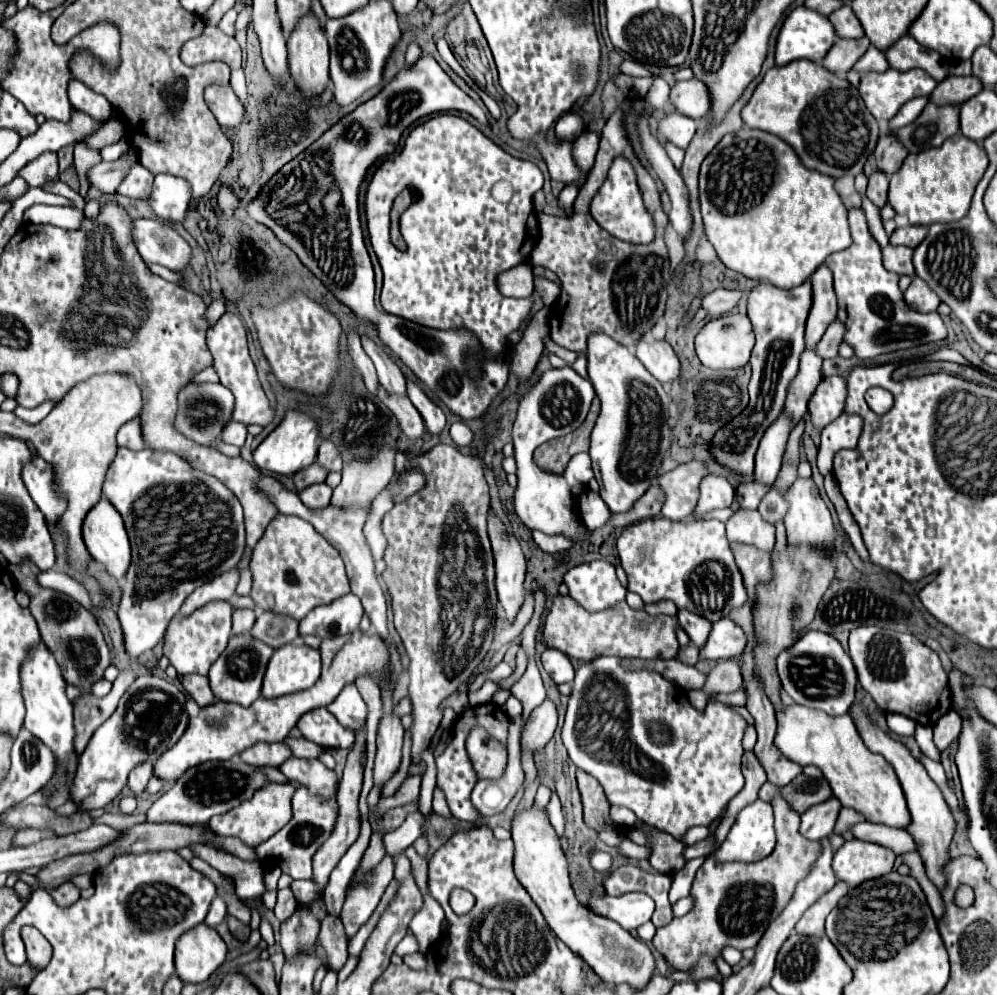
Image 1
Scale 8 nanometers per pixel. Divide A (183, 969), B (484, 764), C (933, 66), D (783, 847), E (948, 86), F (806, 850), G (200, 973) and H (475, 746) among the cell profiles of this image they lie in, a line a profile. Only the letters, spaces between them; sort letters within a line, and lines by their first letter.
A G
B H
C
D F
E

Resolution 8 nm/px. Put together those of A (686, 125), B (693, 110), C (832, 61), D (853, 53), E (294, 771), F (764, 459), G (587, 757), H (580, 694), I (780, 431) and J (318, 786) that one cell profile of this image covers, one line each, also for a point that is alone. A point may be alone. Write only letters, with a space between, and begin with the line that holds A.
A
B
C D
E J
F I
G H

